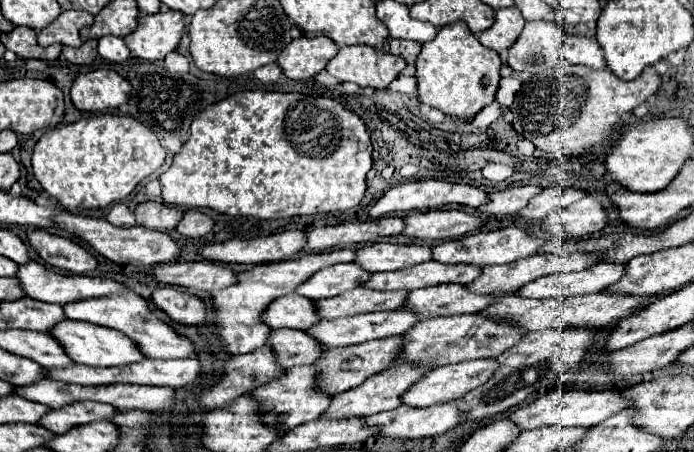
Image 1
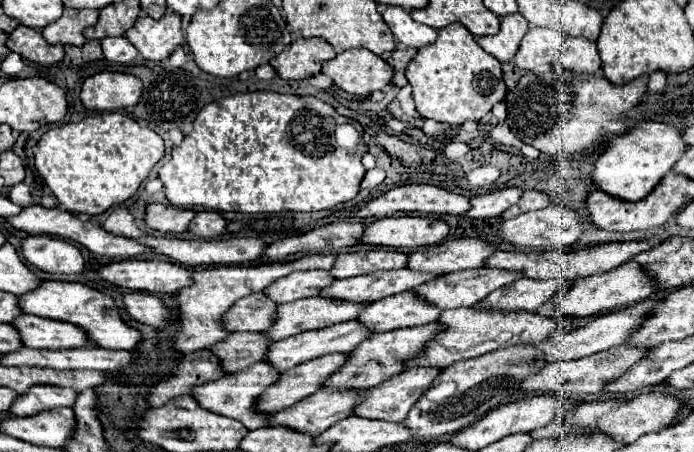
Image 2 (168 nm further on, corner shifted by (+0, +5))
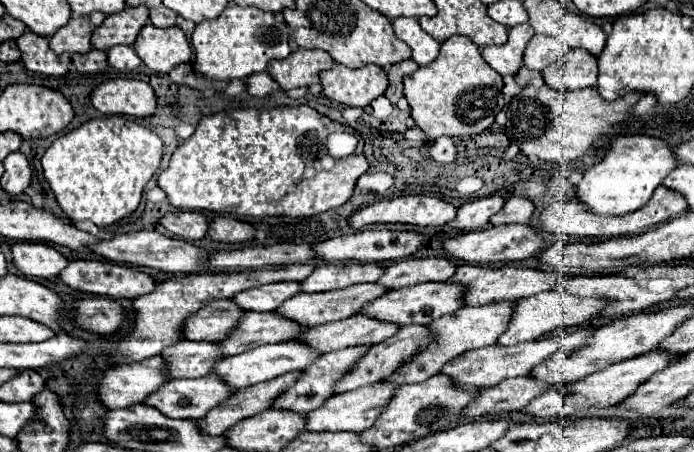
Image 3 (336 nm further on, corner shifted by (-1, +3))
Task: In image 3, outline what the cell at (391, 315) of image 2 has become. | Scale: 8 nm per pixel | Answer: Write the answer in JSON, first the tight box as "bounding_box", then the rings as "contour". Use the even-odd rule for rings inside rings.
{"bounding_box":[300,314,400,352],"contour":[[[354,314],[352,318],[314,326],[306,334],[302,334],[300,340],[308,342],[320,352],[332,352],[348,346],[358,346],[358,344],[384,342],[390,336],[394,336],[398,330],[400,330],[398,324],[376,320],[366,314]]]}

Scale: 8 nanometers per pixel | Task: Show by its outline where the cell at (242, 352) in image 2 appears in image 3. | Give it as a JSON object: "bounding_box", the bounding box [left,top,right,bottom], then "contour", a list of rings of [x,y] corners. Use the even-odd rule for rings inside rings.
{"bounding_box":[162,340,224,378],"contour":[[[186,340],[180,346],[172,346],[168,354],[162,354],[172,362],[172,374],[176,378],[202,378],[212,374],[214,364],[224,358],[222,342],[194,342]]]}

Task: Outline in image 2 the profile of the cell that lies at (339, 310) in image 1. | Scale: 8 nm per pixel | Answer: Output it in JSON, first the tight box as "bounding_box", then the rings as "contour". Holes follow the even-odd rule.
{"bounding_box":[263,296,367,342],"contour":[[[319,296],[295,300],[289,304],[279,304],[275,310],[273,326],[265,330],[263,334],[271,342],[279,342],[299,332],[319,330],[319,328],[327,328],[339,322],[355,320],[357,312],[365,306],[367,304],[351,304],[351,302],[339,302],[339,300],[329,300],[329,298],[323,300]]]}

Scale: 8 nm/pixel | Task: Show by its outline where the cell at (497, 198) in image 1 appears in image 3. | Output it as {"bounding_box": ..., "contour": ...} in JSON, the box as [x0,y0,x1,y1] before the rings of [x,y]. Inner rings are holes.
{"bounding_box":[448,196,504,232],"contour":[[[488,196],[488,198],[478,198],[472,202],[466,202],[458,208],[458,216],[448,222],[448,226],[470,232],[470,230],[482,230],[490,224],[490,216],[502,210],[504,206],[502,196]]]}

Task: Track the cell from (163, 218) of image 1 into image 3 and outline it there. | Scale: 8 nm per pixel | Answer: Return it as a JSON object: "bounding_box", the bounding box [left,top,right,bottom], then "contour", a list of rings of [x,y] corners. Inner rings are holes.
{"bounding_box":[160,212,208,240],"contour":[[[170,212],[160,218],[160,224],[184,240],[200,240],[208,230],[208,218],[200,212]]]}

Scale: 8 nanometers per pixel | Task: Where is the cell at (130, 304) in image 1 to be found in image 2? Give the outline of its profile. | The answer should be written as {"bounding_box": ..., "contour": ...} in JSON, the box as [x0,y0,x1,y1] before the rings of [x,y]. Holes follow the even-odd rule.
{"bounding_box":[19,280,141,350],"contour":[[[45,280],[29,294],[19,296],[19,304],[23,304],[25,314],[59,320],[59,322],[69,322],[69,324],[75,324],[77,328],[83,328],[83,332],[87,332],[87,338],[103,348],[131,350],[131,348],[135,348],[135,344],[141,338],[141,334],[135,328],[127,326],[121,320],[119,308],[115,306],[115,302],[111,298],[107,298],[105,294],[101,294],[89,286],[83,286],[83,284]]]}

